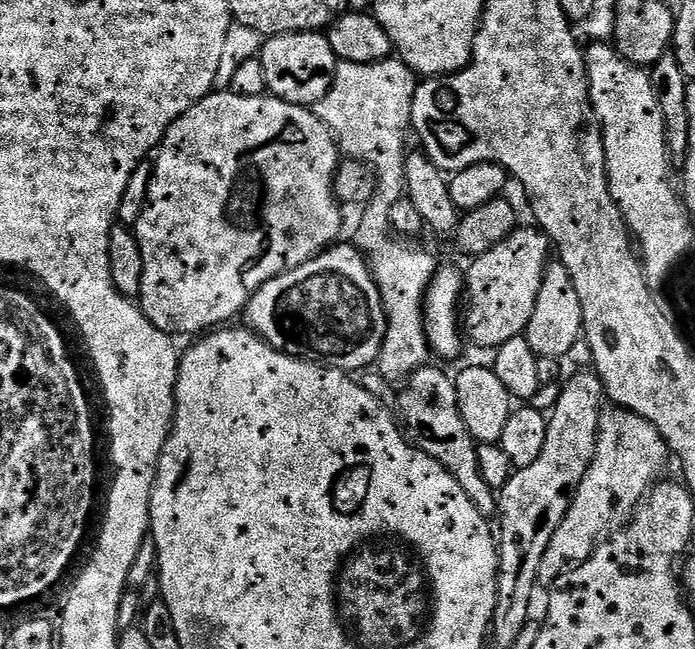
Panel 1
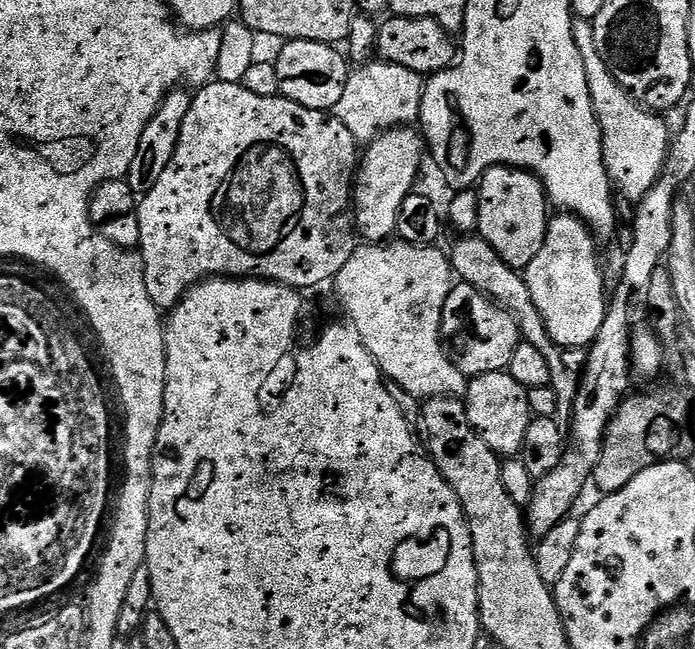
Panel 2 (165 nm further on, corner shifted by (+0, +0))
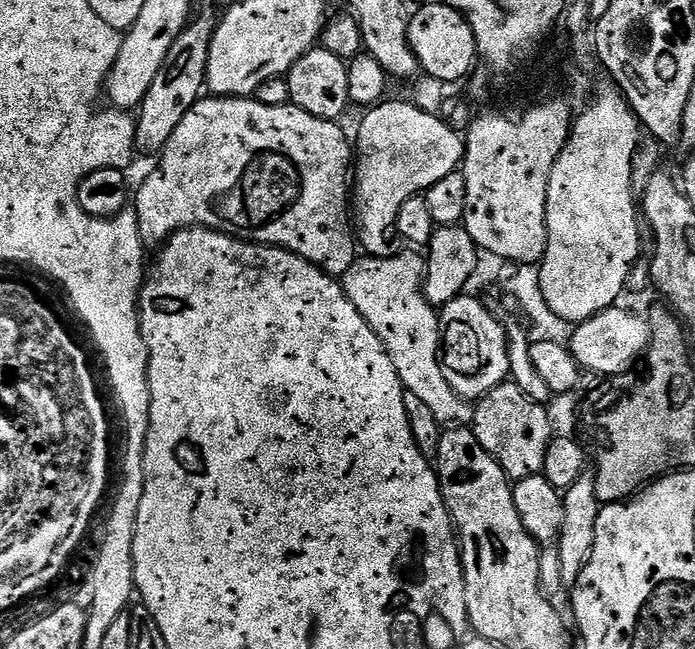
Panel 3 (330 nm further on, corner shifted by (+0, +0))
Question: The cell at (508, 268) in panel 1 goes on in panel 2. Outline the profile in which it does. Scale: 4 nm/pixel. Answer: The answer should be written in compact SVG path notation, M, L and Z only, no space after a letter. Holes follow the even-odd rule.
M461 282L453 286L446 298L440 335L456 369L469 378L505 371L514 350L522 342L516 319L505 308L489 300L474 286Z

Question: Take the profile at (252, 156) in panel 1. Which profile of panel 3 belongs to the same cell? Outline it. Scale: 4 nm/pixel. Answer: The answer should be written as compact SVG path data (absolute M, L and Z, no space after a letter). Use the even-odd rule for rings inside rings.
M211 94L205 95L201 100L193 106L188 113L186 118L182 118L182 122L178 122L178 126L174 130L174 134L170 134L170 142L166 142L163 152L159 153L158 159L160 160L156 164L156 169L145 178L140 184L140 189L135 189L134 192L134 204L136 200L136 224L134 224L135 231L139 232L141 240L144 241L145 245L155 246L163 245L164 241L168 237L173 236L175 232L180 232L183 228L209 228L215 232L225 232L227 236L238 236L241 240L250 240L254 244L275 244L278 248L285 248L291 252L296 252L302 258L306 258L311 264L316 264L321 270L328 273L329 276L337 278L343 277L346 270L350 270L350 266L358 258L358 241L354 235L354 224L350 219L350 173L354 168L354 148L350 143L350 136L340 129L341 125L334 120L323 120L317 116L311 116L306 114L306 110L297 108L295 104L289 102L282 106L266 106L262 101L255 98L241 98L239 96L214 96Z

